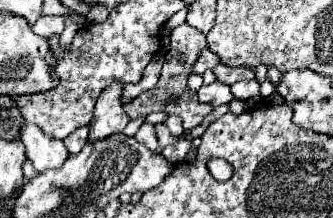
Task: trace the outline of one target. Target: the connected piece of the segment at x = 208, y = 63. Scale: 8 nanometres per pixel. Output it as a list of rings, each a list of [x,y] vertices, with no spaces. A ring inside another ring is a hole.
[[[201,49],[195,65],[193,65],[193,73],[203,75],[207,69],[215,69],[219,65],[217,57],[213,57],[213,53],[209,53],[209,49]]]

